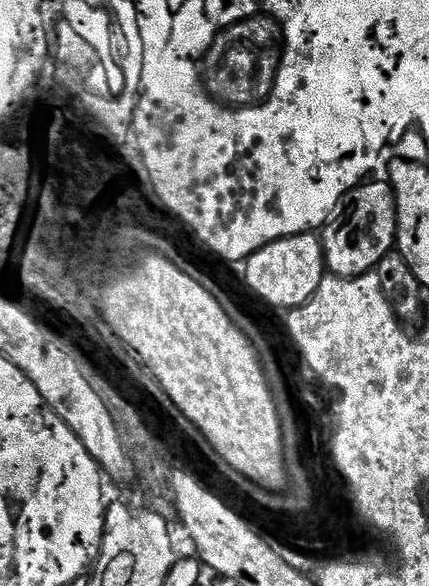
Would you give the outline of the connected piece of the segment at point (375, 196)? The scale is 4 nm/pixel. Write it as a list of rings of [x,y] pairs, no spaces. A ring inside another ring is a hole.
[[[378,183],[364,186],[363,189],[352,188],[333,210],[333,214],[321,229],[326,271],[333,276],[363,276],[367,272],[376,271],[381,258],[384,258],[396,247],[397,214],[398,207],[393,204],[388,187]]]

